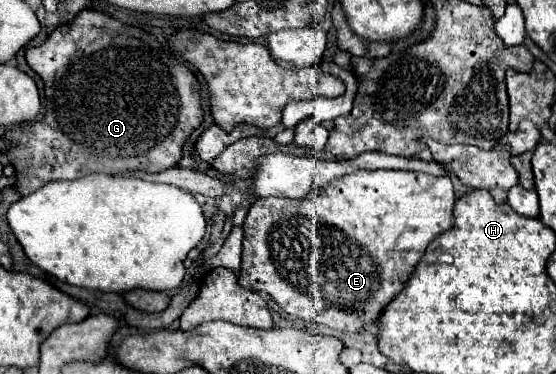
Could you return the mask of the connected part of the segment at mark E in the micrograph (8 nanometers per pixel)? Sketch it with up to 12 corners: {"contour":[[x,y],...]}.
{"contour":[[448,176],[258,198],[238,282],[378,332],[454,226]]}

